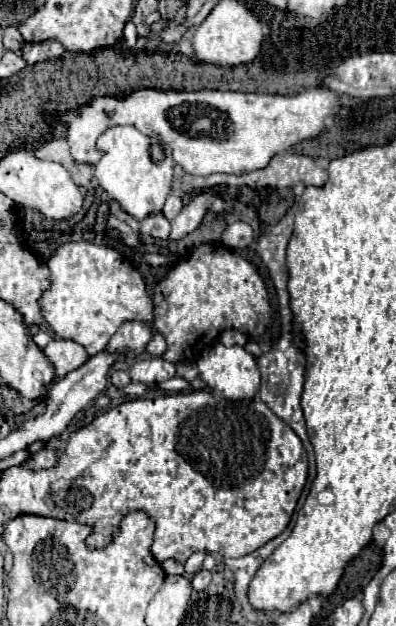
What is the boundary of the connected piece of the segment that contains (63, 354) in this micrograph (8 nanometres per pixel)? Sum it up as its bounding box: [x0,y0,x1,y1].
[45,339,87,377]

